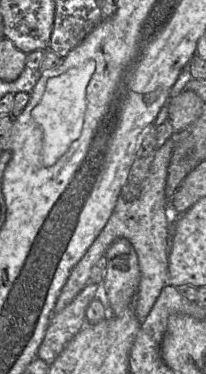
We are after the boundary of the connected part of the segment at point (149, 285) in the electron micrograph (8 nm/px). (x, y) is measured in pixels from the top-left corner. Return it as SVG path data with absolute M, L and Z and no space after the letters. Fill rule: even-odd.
M169 138L166 143L155 152L151 164L146 186L139 197L133 201L126 201L119 195L114 210L106 225L89 247L85 255L75 265L64 284L57 299L54 314L62 311L90 282L91 269L94 263L105 255L108 247L118 238L126 238L133 245L139 260L141 280L137 294L132 301L132 308L138 321L142 324L156 302L164 286L169 283L168 254L169 254L169 224L177 219L178 213L169 211L165 194L168 166L174 149L174 140Z

